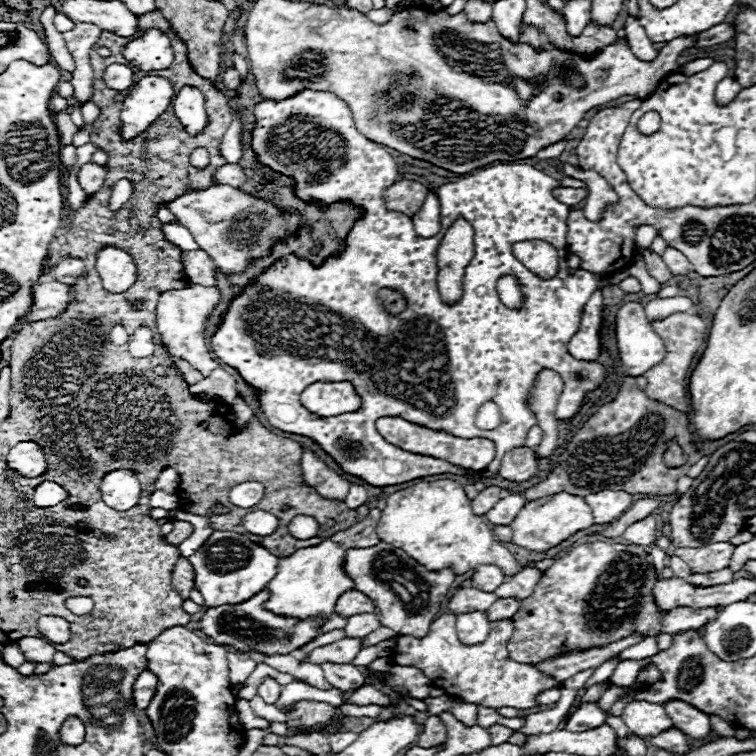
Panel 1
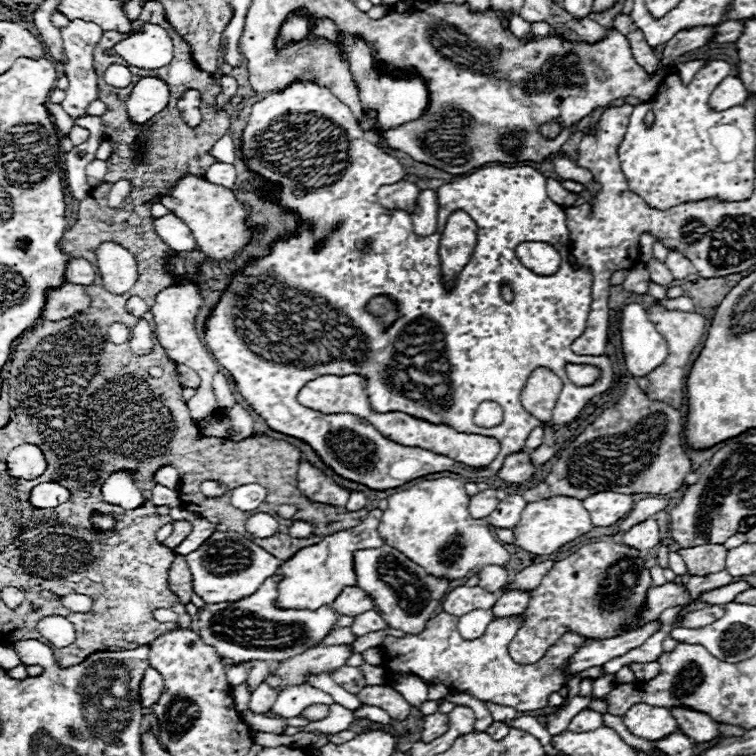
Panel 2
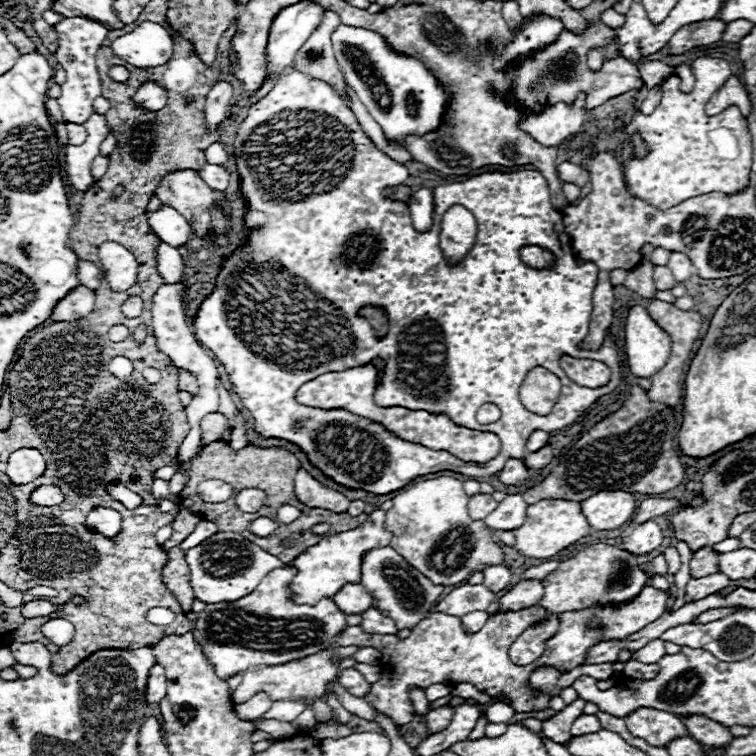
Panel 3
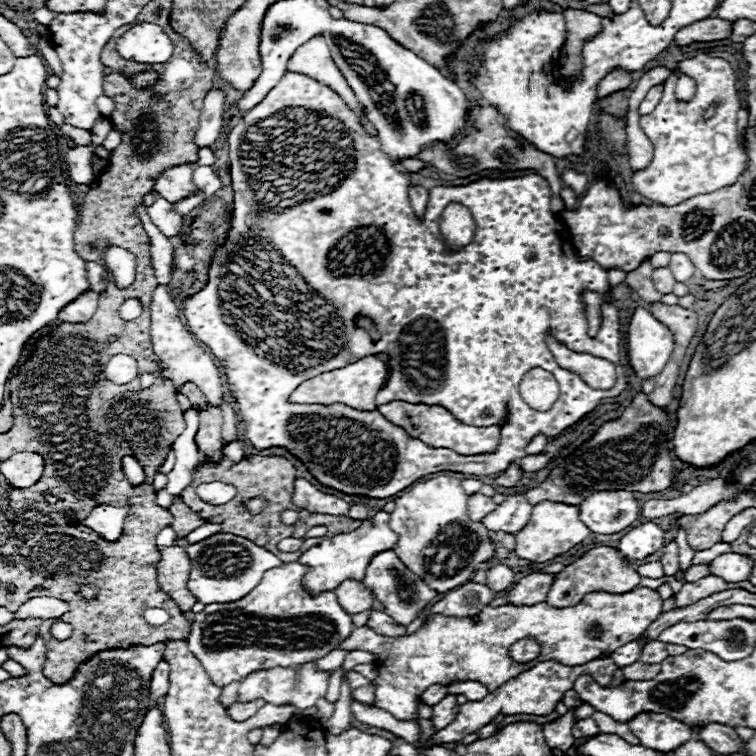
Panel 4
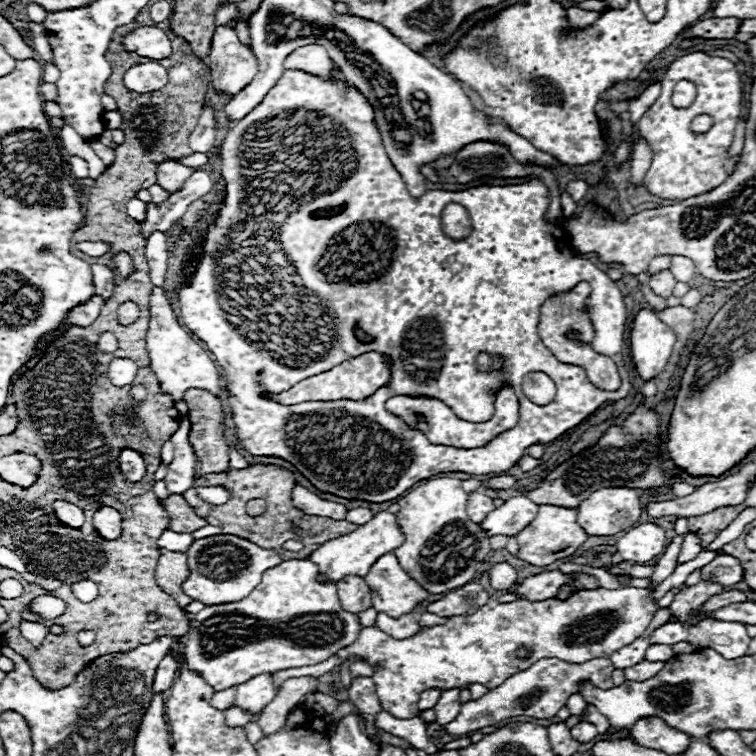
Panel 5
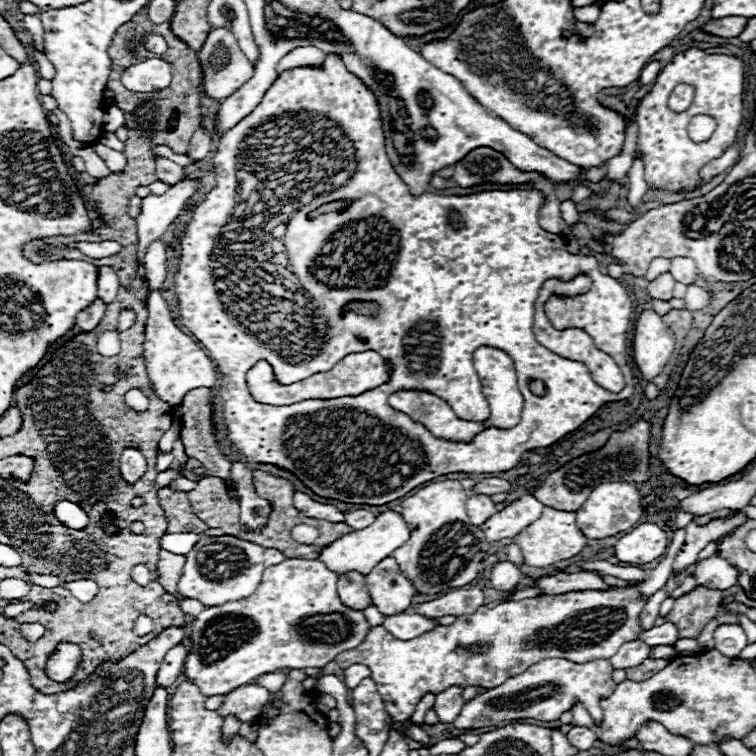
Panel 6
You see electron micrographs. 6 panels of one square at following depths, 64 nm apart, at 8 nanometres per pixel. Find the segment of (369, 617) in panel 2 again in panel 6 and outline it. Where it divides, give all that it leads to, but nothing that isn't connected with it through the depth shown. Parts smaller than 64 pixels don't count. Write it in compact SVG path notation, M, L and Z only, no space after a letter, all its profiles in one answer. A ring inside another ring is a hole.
M402 612L396 616L388 616L382 622L382 626L394 636L398 636L400 640L410 640L414 636L420 636L422 632L430 632L432 628L440 626L440 622L434 618L414 614L414 612Z

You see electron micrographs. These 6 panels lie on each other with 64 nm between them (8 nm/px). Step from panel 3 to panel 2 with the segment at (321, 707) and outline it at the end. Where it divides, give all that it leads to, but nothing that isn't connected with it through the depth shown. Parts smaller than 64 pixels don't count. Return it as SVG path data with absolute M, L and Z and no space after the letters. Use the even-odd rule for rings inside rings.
M312 704L312 706L310 706L310 708L306 708L306 712L304 712L304 716L308 716L312 722L326 718L328 714L329 706L325 704Z

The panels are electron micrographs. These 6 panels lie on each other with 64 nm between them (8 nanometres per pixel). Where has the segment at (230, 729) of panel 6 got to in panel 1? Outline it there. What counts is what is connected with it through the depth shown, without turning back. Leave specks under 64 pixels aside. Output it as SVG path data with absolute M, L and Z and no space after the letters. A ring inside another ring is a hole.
M266 678L257 690L257 694L268 704L274 704L280 696L282 686L273 678ZM274 684L274 686L270 686Z

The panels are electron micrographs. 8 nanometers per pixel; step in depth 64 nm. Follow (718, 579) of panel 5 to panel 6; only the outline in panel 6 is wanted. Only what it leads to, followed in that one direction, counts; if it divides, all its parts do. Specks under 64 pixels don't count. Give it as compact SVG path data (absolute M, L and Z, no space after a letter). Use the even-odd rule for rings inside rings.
M710 558L696 566L694 574L696 586L712 588L712 590L728 590L736 586L736 570L724 558Z

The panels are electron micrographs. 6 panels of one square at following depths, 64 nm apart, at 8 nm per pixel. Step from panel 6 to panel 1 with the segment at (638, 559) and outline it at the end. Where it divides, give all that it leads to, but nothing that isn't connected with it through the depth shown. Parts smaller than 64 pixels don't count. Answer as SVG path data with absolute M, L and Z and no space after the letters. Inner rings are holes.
M648 516L646 520L640 520L638 524L632 524L624 534L622 534L630 544L636 546L652 546L656 542L656 520Z

